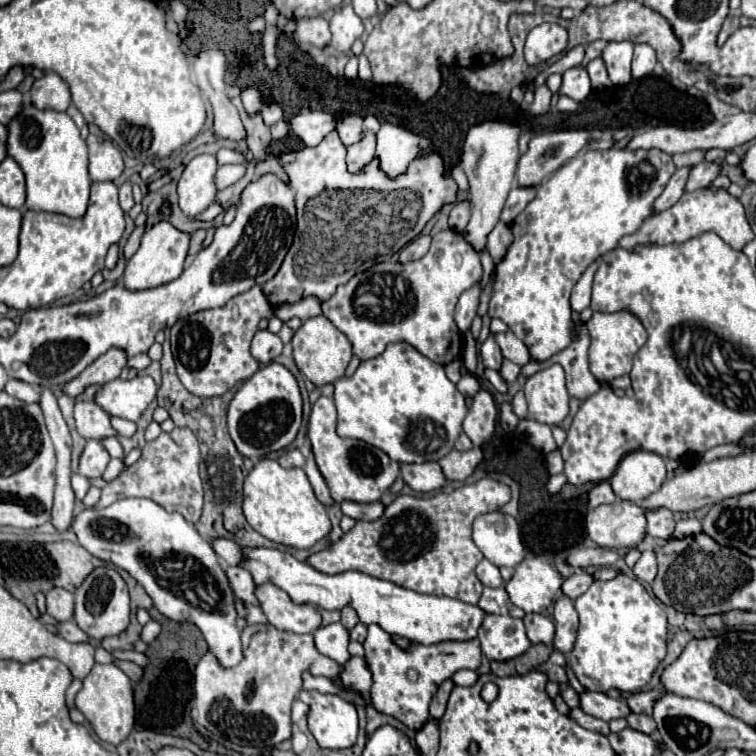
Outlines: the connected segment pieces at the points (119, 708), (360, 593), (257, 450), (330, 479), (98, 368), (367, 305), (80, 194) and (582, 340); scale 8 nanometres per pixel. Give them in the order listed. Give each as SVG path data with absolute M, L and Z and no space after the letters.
M113 663L109 665L95 665L91 673L83 679L83 687L77 693L75 707L85 715L91 723L97 737L105 743L119 745L133 729L135 723L135 705L131 699L131 681L129 677Z
M259 547L255 551L247 551L247 563L241 563L255 575L255 583L273 583L281 589L285 589L295 603L311 603L323 609L343 609L345 605L351 605L359 621L365 625L377 623L381 629L385 629L391 635L405 637L415 643L431 645L439 641L467 641L477 637L477 629L483 621L483 611L479 611L477 605L463 603L459 599L451 597L435 597L435 595L421 595L411 589L399 587L391 581L375 579L371 575L359 573L359 571L345 571L337 575L327 575L317 569L313 569L309 563L297 561L291 553L283 553L279 549L267 549Z
M281 363L263 365L251 379L247 379L229 403L227 425L229 435L243 457L253 461L285 449L301 427L301 395L291 371Z
M319 397L311 409L309 417L309 439L313 445L315 461L329 485L331 497L341 501L357 501L357 503L373 503L379 501L379 497L393 485L393 481L399 475L399 463L395 463L387 453L383 453L377 447L365 449L367 445L355 439L343 439L335 433L335 421L337 411L335 403L329 397Z
M113 347L99 359L95 359L79 377L65 383L63 389L69 397L77 397L87 385L101 385L111 379L117 379L123 367L127 367L127 353L123 349Z
M447 229L433 235L433 247L417 261L405 265L391 261L377 263L351 277L323 301L323 315L349 337L353 353L361 361L381 355L389 343L405 341L431 361L447 365L459 357L463 343L461 331L453 321L455 303L463 291L479 281L479 255L471 251L461 233Z
M25 99L19 115L7 123L7 133L7 153L19 163L27 181L25 207L71 217L83 215L91 179L87 173L87 145L73 119L55 109L37 109Z
M583 323L579 327L577 337L571 341L571 345L543 363L543 367L551 365L551 363L559 363L565 369L567 391L571 393L571 397L577 397L577 399L587 399L589 395L593 395L601 389L599 381L591 375L589 365L587 365L589 343L591 343L591 337L589 337L587 327Z

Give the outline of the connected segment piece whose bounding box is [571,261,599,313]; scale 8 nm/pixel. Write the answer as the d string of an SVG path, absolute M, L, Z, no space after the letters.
M599 261L591 263L585 269L585 273L581 275L581 279L573 287L573 293L571 293L571 309L577 311L577 313L581 313L583 309L589 307L589 301L591 301L591 283L593 283L595 267L599 267Z

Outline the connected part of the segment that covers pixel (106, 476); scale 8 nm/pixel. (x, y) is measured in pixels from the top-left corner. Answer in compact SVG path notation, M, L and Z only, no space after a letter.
M111 459L111 463L107 465L107 469L105 469L105 473L101 475L101 479L103 481L113 481L121 471L123 471L123 461L121 459Z

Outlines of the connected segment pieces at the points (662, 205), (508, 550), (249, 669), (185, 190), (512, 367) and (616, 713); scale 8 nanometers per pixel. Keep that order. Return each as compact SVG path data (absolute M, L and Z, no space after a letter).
M681 167L681 169L675 171L675 175L667 183L663 195L655 201L655 213L661 213L661 211L669 209L671 205L675 205L681 199L681 195L685 193L685 183L687 183L687 177L689 177L691 169L693 167Z
M493 511L473 523L473 539L481 553L497 567L517 567L525 559L519 525L511 515Z
M247 625L243 629L243 661L239 667L223 669L207 653L195 669L197 723L213 735L235 745L275 747L291 737L291 703L303 687L301 673L311 671L333 681L343 691L339 673L343 665L315 651L313 635L279 631L273 625Z
M197 155L187 163L177 187L179 207L187 217L203 213L215 201L217 197L215 173L217 173L215 155Z
M503 361L503 365L501 365L501 369L499 369L499 373L501 373L501 377L507 381L507 383L511 383L511 381L515 381L517 377L519 377L519 373L521 373L521 367L517 365L517 363L513 363L513 361Z
M585 691L581 695L581 709L587 715L599 717L603 721L625 718L631 713L631 709L627 707L627 703L623 699L611 699L605 693L591 693L591 691Z

